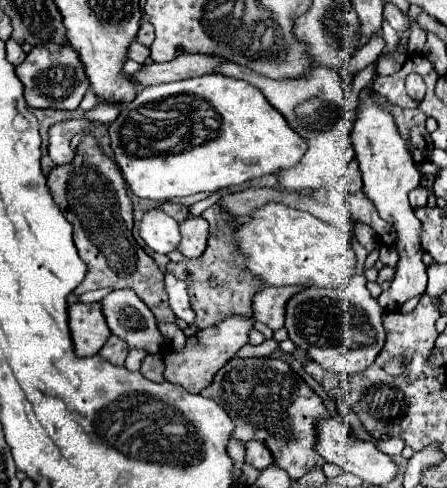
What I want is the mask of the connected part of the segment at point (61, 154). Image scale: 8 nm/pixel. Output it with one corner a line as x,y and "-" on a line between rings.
67,120
51,126
49,130
49,156
55,166
72,162
75,152
70,147
71,138
79,132
89,132
99,122
91,120

